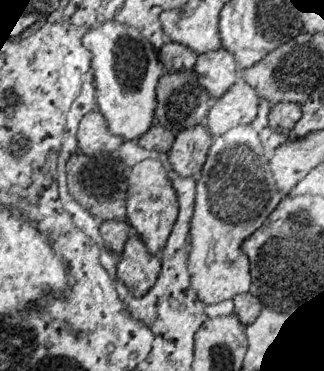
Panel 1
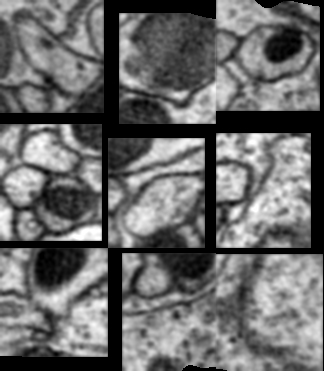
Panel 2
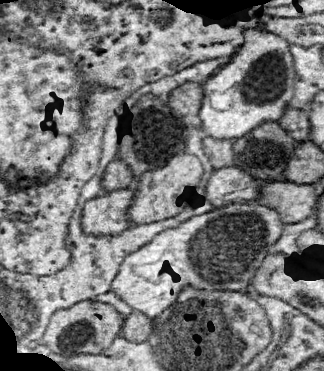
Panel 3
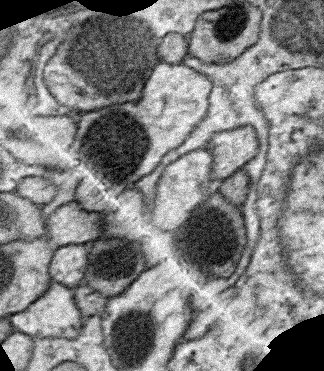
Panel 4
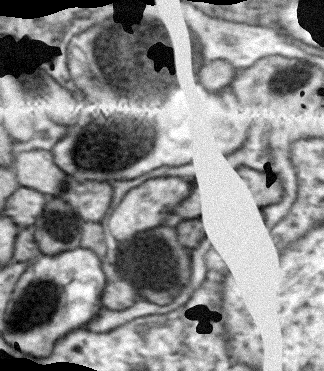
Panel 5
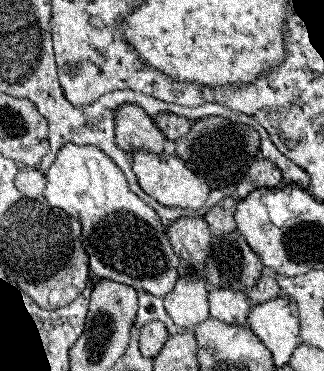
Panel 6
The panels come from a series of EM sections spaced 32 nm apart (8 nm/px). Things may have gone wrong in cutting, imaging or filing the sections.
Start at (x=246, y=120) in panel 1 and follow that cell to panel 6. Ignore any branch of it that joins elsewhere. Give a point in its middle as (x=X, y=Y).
(x=188, y=307)

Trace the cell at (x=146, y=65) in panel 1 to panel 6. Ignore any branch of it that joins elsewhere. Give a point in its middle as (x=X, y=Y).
(x=321, y=233)

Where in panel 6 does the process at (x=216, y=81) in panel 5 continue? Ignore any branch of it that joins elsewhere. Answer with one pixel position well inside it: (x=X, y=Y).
(x=31, y=183)

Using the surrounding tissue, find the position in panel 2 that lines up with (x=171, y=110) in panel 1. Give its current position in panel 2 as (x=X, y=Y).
(x=79, y=209)

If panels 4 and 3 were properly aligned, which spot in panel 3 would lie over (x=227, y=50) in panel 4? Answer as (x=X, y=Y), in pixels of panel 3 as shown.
(x=86, y=310)

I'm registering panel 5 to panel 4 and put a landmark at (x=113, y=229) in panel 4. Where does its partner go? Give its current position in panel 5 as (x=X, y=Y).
(x=72, y=195)

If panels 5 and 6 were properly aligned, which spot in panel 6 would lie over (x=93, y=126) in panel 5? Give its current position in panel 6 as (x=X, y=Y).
(x=126, y=270)

